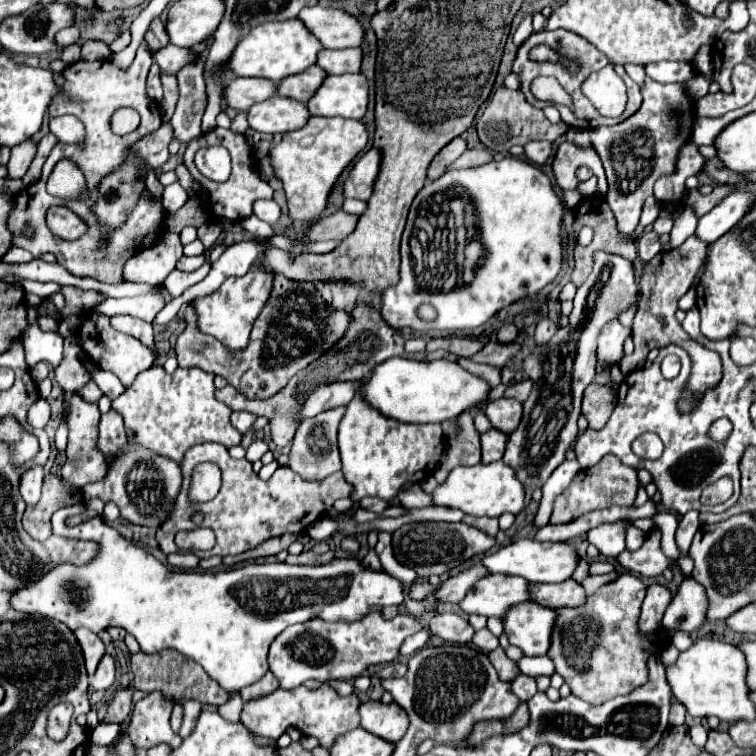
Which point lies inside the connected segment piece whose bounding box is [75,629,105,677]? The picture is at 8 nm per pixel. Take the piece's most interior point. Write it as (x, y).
(93, 649)

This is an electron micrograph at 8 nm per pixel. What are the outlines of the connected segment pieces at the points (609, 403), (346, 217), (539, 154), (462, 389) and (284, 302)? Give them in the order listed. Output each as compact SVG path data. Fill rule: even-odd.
M591 383L583 393L581 411L589 421L589 427L603 427L615 407L615 389L609 385Z
M339 209L337 213L329 215L329 217L321 217L313 223L313 227L307 231L307 239L309 241L337 241L341 243L345 237L351 235L351 231L357 225L357 215L345 213L343 209Z
M531 141L525 145L525 157L535 165L543 165L551 157L551 153L553 149L549 141Z
M393 357L375 367L363 383L363 393L373 407L391 419L403 423L443 423L489 401L491 385L445 357L433 361Z
M275 273L273 291L253 325L245 351L231 351L219 339L201 333L197 327L197 311L191 303L185 309L185 323L187 327L175 344L179 367L201 367L213 375L225 377L229 385L237 387L249 399L265 399L281 391L295 373L335 347L347 333L353 317L343 309L327 305L315 283L293 281Z

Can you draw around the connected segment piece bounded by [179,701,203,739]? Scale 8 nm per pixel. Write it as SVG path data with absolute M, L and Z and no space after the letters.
M185 701L181 705L185 709L185 717L183 717L183 725L181 725L179 735L181 735L181 739L185 739L185 737L189 737L193 733L193 729L195 729L195 725L199 721L199 715L201 715L201 709L203 707L197 701Z

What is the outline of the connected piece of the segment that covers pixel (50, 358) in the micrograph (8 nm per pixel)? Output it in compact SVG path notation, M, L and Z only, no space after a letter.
M29 309L29 335L25 335L25 339L23 339L27 365L33 367L39 361L45 361L53 367L59 367L63 361L61 343L67 335L71 335L77 329L79 323L81 323L81 319L77 315L73 315L73 317L67 317L61 321L61 331L43 333L37 327L37 313L33 309Z

